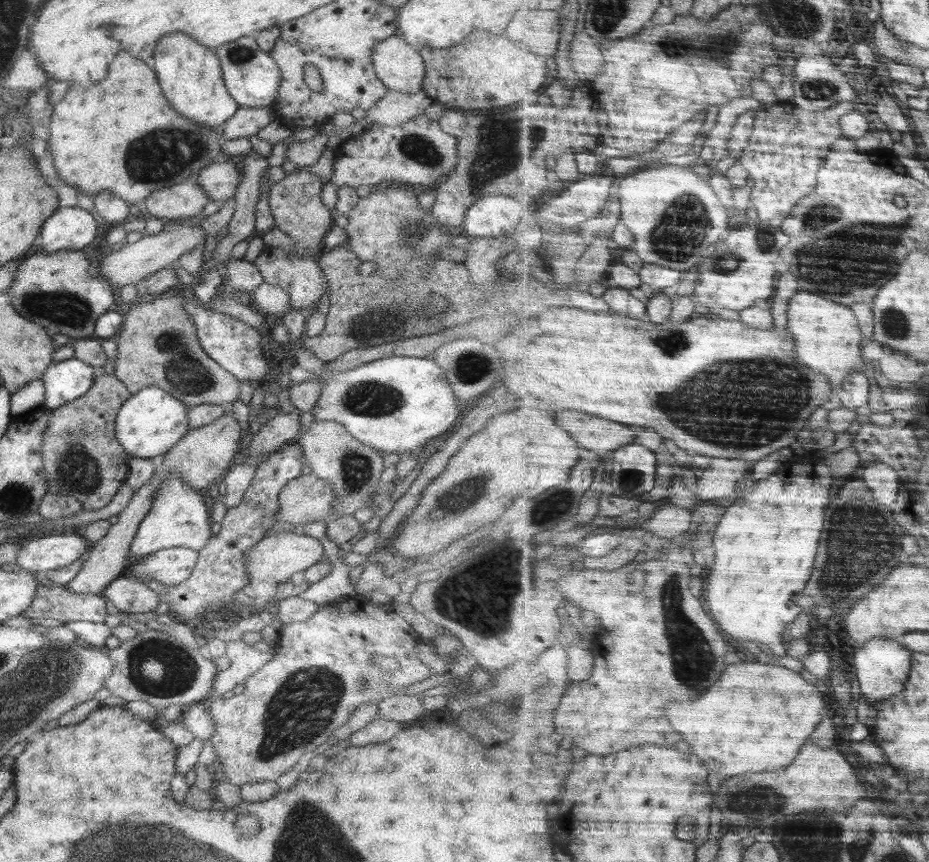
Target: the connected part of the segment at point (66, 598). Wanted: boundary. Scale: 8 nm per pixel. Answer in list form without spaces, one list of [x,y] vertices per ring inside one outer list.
[[[38,584],[36,596],[29,607],[20,614],[26,618],[56,618],[63,624],[70,621],[86,620],[88,622],[103,623],[108,616],[106,611],[106,598],[98,594],[72,594],[68,588],[62,585],[53,585],[48,588]]]

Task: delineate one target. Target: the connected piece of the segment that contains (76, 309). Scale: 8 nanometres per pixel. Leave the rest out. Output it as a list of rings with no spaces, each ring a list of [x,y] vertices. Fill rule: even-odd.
[[[60,250],[54,253],[36,254],[26,257],[14,274],[14,284],[6,291],[14,309],[22,317],[41,324],[50,334],[64,334],[70,341],[95,338],[94,324],[112,304],[119,301],[118,289],[113,288],[106,280],[95,278],[90,273],[90,260],[83,250]]]

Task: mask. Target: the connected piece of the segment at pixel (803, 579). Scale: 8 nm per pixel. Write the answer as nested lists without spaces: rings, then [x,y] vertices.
[[[817,456],[814,466],[824,466],[824,476],[794,474],[792,466],[786,464],[768,480],[760,480],[754,486],[754,496],[746,496],[738,504],[734,504],[717,530],[714,540],[716,559],[712,566],[708,566],[708,575],[712,576],[708,579],[708,595],[703,599],[710,613],[720,622],[720,628],[732,638],[740,640],[736,644],[732,642],[738,648],[741,648],[740,644],[743,642],[751,640],[757,644],[765,644],[780,656],[788,655],[784,646],[786,630],[806,609],[798,604],[800,600],[796,600],[796,596],[800,596],[812,580],[814,562],[818,556],[818,546],[826,520],[826,508],[830,502],[832,476],[828,464],[822,464],[821,456]]]

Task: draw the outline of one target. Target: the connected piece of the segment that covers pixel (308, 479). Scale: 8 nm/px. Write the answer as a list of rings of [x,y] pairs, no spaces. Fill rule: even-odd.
[[[310,473],[289,480],[278,501],[278,521],[293,524],[295,532],[306,534],[306,523],[316,519],[331,520],[329,514],[334,511],[332,501],[336,501],[336,498],[328,482]]]

